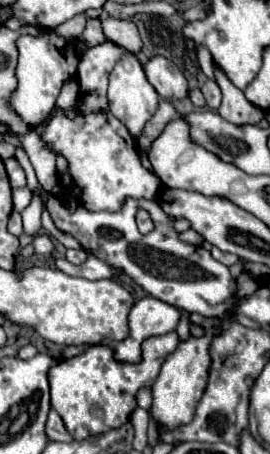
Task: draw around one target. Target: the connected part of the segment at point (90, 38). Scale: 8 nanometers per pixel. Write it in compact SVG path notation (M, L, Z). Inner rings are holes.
M89 19L89 21L87 21L87 27L85 27L85 31L83 31L83 35L77 37L77 39L79 39L79 41L85 41L89 47L93 47L93 45L103 43L107 37L105 37L103 31L101 31L99 19Z

